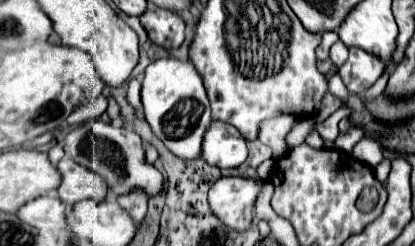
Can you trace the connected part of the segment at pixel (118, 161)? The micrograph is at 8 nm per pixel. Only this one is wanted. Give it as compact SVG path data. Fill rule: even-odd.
M87 120L85 124L75 126L67 134L63 150L77 164L83 164L91 172L99 174L109 186L109 196L127 194L135 188L143 190L147 194L147 198L157 198L157 196L163 196L163 192L165 192L163 174L155 166L147 164L141 136L133 130L117 128L117 126L107 124L103 120Z

